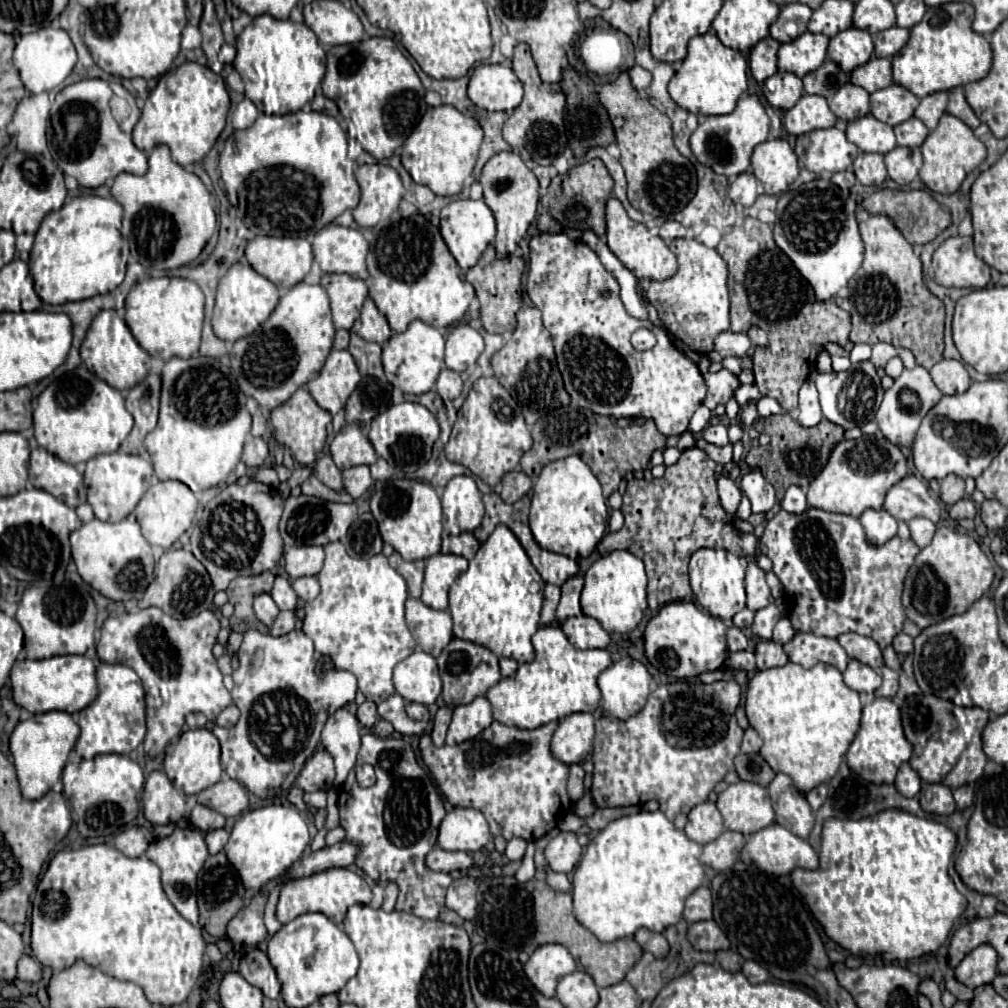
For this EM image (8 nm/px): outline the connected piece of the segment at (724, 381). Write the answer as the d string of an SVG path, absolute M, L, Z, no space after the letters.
M729 370L707 372L705 384L707 384L707 398L703 404L709 410L715 410L717 404L727 404L727 400L733 396L733 392L739 386L739 378L733 376Z

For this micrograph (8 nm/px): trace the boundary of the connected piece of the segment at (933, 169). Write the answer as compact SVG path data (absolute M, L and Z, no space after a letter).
M943 114L937 128L929 132L927 140L921 146L923 152L923 166L919 170L919 176L923 180L923 184L933 190L933 192L941 192L941 194L953 194L959 190L961 182L965 180L965 176L977 168L985 156L985 144L973 134L973 130L961 122L959 118L951 116L951 114Z

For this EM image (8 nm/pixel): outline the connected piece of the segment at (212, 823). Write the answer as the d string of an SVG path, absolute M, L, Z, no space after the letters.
M195 804L191 810L191 824L195 828L199 828L201 832L209 832L215 828L223 828L225 826L225 816L221 816L219 812L203 806L203 804Z

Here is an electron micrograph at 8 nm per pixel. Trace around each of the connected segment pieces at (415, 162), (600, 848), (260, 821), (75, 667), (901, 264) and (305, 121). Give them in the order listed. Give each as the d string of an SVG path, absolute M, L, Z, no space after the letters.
M455 106L429 108L419 126L403 144L401 162L417 184L429 186L437 196L457 196L467 176L477 162L477 152L483 140L483 128L475 118L461 114Z
M637 812L613 820L607 828L599 830L597 836L585 848L581 862L573 876L573 914L575 918L597 936L601 942L615 942L619 938L633 936L635 930L647 928L651 932L663 932L677 924L683 914L685 898L695 892L705 878L703 864L699 862L703 846L689 840L683 830L677 830L667 816L657 812Z
M271 804L237 816L231 838L225 846L225 854L239 872L243 886L259 892L267 882L277 880L293 862L301 858L309 840L309 828L295 808Z
M53 656L47 660L21 660L11 668L13 698L33 714L63 710L75 714L89 706L97 694L95 664L85 656Z
M869 216L859 224L859 230L865 244L865 260L849 282L853 302L851 342L869 346L889 342L909 348L917 364L931 370L943 358L943 302L927 290L921 276L921 260L887 216Z
M299 110L285 116L261 114L251 128L229 136L219 156L219 172L229 196L245 196L243 222L251 232L305 238L345 210L355 210L359 202L355 170L366 164L367 152L355 139L357 130L349 112L339 111L346 129L329 114Z

